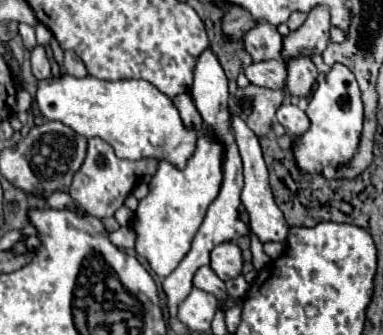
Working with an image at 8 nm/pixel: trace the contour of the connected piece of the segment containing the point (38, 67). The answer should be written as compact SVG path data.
M36 47L32 49L32 73L38 81L42 79L52 79L52 73L50 73L50 61L46 59L46 53L44 53L44 47Z

